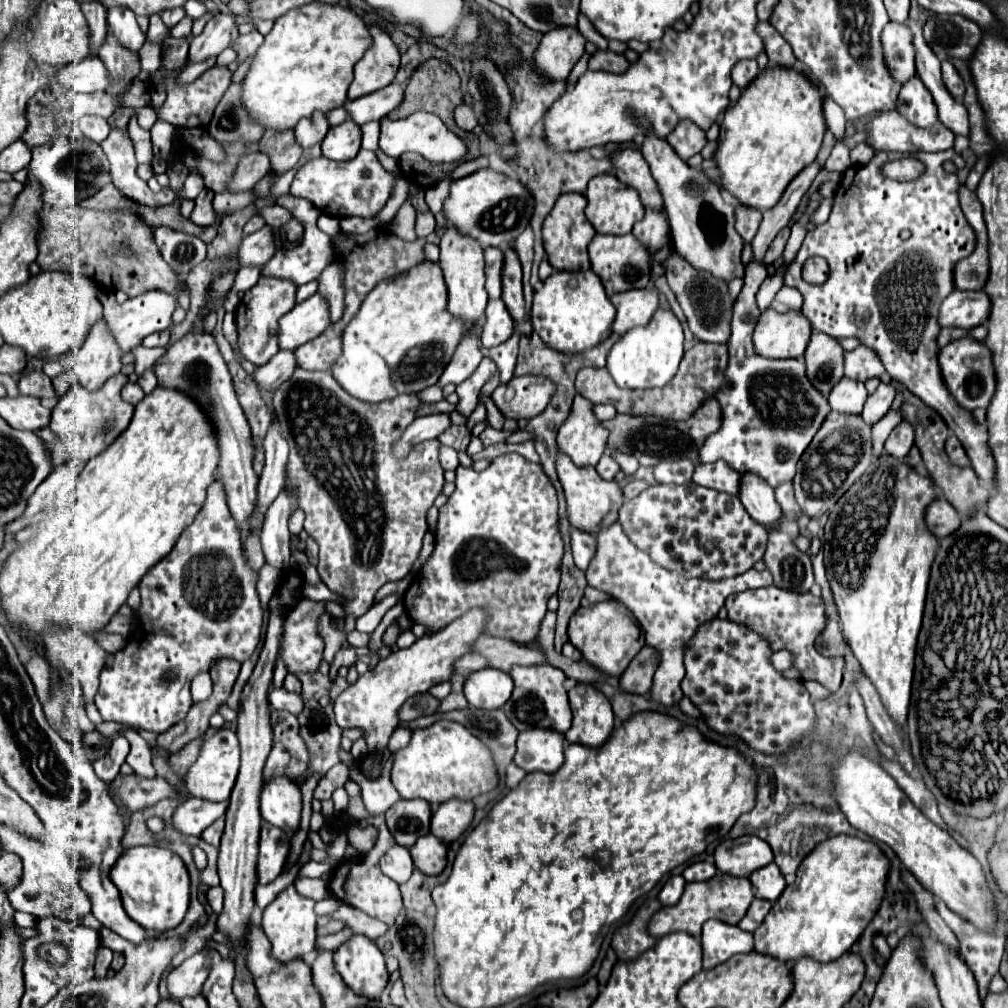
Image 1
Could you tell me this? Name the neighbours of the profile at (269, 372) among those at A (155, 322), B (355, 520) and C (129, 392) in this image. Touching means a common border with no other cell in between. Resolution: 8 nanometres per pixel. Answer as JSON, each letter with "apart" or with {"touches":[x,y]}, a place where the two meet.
{"A":"apart","B":{"touches":[284,382]},"C":"apart"}

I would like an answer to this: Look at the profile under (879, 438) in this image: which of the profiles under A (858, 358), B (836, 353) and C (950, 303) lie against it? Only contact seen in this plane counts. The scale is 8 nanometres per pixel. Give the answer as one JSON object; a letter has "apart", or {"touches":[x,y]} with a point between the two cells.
{"A":"apart","B":"apart","C":"apart"}

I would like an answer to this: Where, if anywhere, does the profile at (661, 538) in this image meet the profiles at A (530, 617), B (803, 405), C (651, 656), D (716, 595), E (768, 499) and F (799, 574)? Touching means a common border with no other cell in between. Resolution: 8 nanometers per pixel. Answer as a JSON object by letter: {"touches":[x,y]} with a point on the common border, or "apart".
{"A":"apart","B":{"touches":[674,483]},"C":"apart","D":{"touches":[669,569]},"E":{"touches":[750,515]},"F":{"touches":[766,544]}}

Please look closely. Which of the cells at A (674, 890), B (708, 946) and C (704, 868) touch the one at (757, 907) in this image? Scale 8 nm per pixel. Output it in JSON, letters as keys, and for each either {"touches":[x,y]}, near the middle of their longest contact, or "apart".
{"A":"apart","B":{"touches":[743,929]},"C":"apart"}

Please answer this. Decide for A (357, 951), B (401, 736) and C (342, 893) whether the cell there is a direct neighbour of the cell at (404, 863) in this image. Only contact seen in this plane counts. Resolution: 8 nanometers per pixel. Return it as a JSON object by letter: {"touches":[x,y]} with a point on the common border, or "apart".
{"A":"apart","B":"apart","C":{"touches":[383,871]}}

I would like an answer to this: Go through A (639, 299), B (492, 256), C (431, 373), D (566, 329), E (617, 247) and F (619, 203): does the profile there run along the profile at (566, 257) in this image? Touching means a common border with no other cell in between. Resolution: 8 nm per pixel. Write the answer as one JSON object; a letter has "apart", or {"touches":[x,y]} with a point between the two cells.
{"A":"apart","B":"apart","C":"apart","D":{"touches":[571,271]},"E":{"touches":[587,251]},"F":{"touches":[586,216]}}

